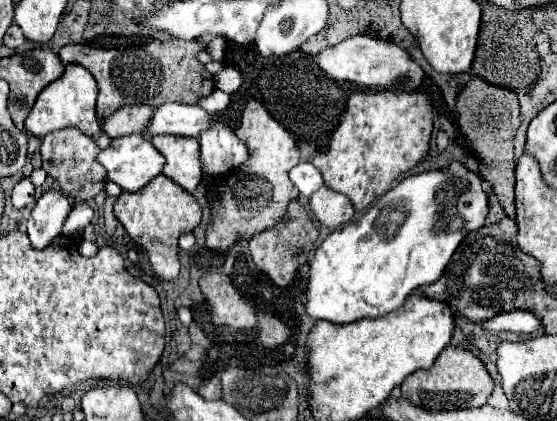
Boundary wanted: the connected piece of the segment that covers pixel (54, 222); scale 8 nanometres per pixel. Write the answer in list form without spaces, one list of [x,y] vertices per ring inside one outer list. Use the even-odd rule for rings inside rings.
[[[48,190],[38,198],[28,218],[28,236],[34,248],[46,248],[60,234],[70,208],[66,194],[60,190]]]

